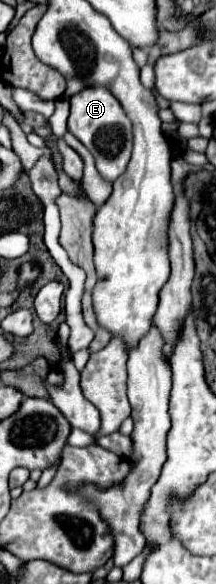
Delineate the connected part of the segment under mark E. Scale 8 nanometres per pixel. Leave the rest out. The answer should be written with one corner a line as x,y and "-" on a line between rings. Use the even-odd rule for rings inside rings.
87,87
71,97
71,115
67,119
69,133
73,133
95,157
99,175
113,183
125,173
131,155
131,121
127,119
119,101
105,87
-
109,129
109,133
107,133
-
107,133
107,135
101,135

